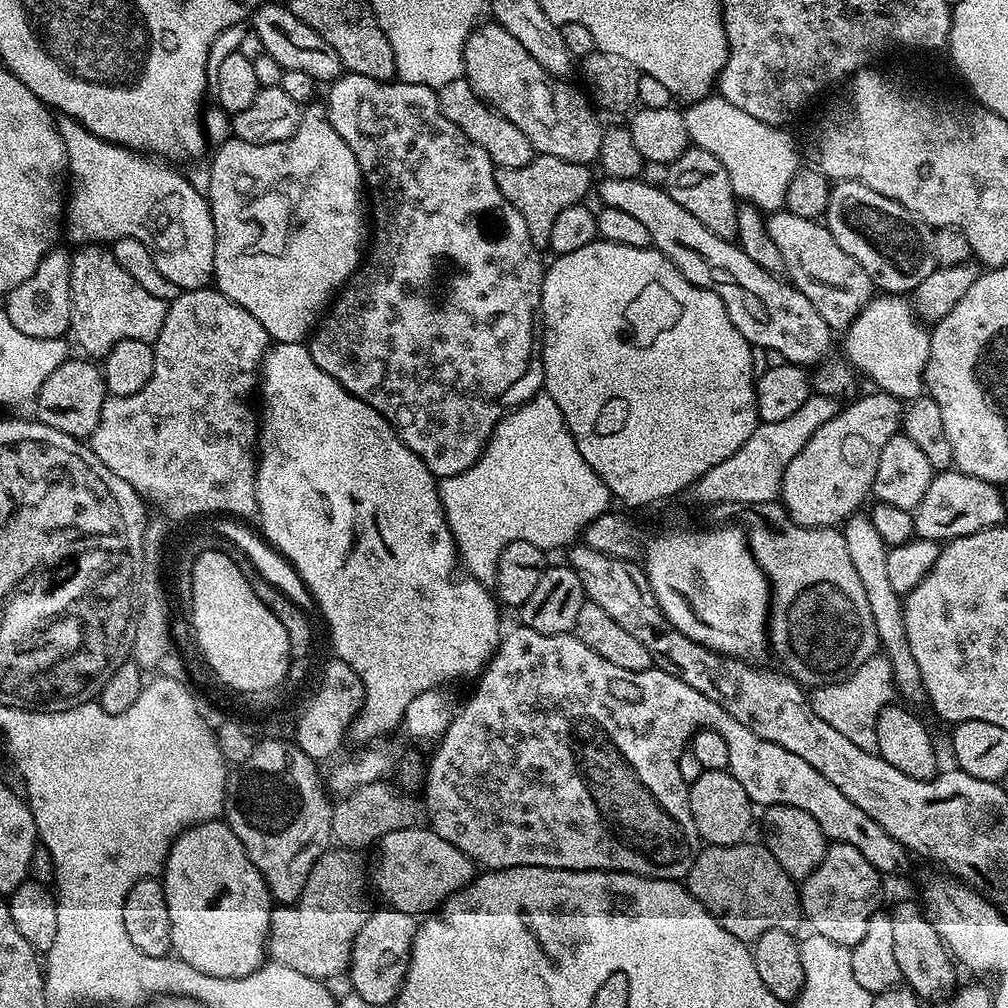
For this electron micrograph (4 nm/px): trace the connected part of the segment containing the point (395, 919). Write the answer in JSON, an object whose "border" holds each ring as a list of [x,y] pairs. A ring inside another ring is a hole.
{"border":[[[380,906],[377,912],[375,909],[368,915],[366,922],[362,922],[362,930],[358,930],[358,938],[354,938],[352,960],[346,973],[346,980],[352,983],[351,991],[355,995],[378,1006],[391,1005],[395,1001],[408,973],[408,955],[412,952],[417,927],[416,916],[387,906]]]}

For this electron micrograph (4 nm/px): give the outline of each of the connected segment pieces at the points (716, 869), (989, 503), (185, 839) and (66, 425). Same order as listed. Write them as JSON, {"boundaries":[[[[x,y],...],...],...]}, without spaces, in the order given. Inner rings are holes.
{"boundaries":[[[[741,842],[730,846],[701,847],[686,877],[686,887],[708,913],[734,938],[754,942],[766,930],[786,930],[795,933],[802,924],[800,889],[763,843]]],[[[959,470],[935,473],[922,502],[914,509],[915,535],[922,540],[947,542],[1005,523],[1004,496],[1000,492],[1003,491],[997,485]]],[[[223,819],[207,820],[204,824],[196,824],[192,828],[185,828],[175,840],[164,863],[162,883],[166,894],[166,906],[170,910],[170,938],[172,939],[172,952],[179,956],[182,962],[194,966],[194,970],[202,970],[202,974],[214,974],[214,978],[242,978],[254,974],[265,963],[266,949],[268,947],[268,931],[270,930],[270,918],[274,911],[272,895],[268,893],[268,883],[262,878],[262,874],[250,862],[242,842],[229,828]]],[[[80,359],[84,360],[64,360],[62,366],[58,366],[58,370],[54,370],[50,378],[46,378],[46,382],[42,382],[34,401],[34,416],[40,423],[54,430],[62,430],[68,436],[88,438],[98,426],[98,418],[102,414],[106,399],[106,389],[103,371],[97,365],[95,368],[91,359]]]]}

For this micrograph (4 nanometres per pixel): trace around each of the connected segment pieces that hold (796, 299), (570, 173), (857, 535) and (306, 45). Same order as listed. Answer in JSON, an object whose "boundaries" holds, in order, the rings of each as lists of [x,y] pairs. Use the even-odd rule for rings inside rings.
{"boundaries":[[[[613,176],[601,179],[601,181],[601,184],[600,181],[598,184],[601,200],[599,203],[606,208],[623,210],[625,214],[630,214],[632,217],[638,218],[638,222],[645,224],[646,230],[650,230],[652,247],[662,253],[670,262],[674,262],[678,271],[687,280],[694,282],[694,286],[718,294],[718,298],[722,298],[722,302],[726,306],[726,314],[730,314],[730,322],[734,322],[734,326],[740,331],[742,338],[746,338],[749,344],[760,350],[777,349],[783,353],[783,357],[788,360],[789,364],[801,366],[818,363],[820,356],[826,355],[831,350],[833,329],[828,328],[826,322],[822,322],[822,314],[818,314],[818,310],[814,310],[814,306],[810,302],[810,298],[806,298],[806,294],[799,292],[793,284],[787,279],[781,278],[777,273],[762,270],[762,266],[758,266],[758,262],[746,258],[739,243],[723,240],[718,238],[718,234],[714,234],[714,230],[706,230],[706,226],[702,226],[702,222],[698,222],[698,218],[694,218],[694,214],[690,214],[690,210],[682,210],[682,206],[678,206],[678,202],[674,202],[674,198],[670,198],[670,194],[659,183],[656,183],[657,185],[647,184],[644,178],[627,180]]],[[[536,154],[530,162],[526,162],[526,166],[496,168],[496,181],[498,190],[502,190],[502,198],[506,198],[518,214],[522,214],[522,222],[526,222],[526,230],[530,230],[530,242],[544,250],[548,248],[550,230],[558,214],[562,214],[566,206],[581,203],[591,188],[593,191],[592,170],[587,164]]],[[[868,514],[849,516],[842,525],[842,531],[850,553],[850,562],[854,562],[854,571],[862,582],[862,590],[866,590],[866,602],[870,602],[870,614],[874,614],[880,648],[882,655],[888,659],[888,671],[894,674],[896,692],[908,700],[923,701],[925,695],[922,670],[918,670],[918,662],[914,662],[914,653],[911,652],[910,641],[906,638],[902,596],[894,590],[894,586],[890,586],[886,566],[889,545],[885,544],[882,534],[878,534],[878,529]]],[[[261,3],[260,7],[251,13],[250,28],[261,39],[264,55],[274,58],[281,70],[302,70],[302,74],[310,74],[310,78],[318,82],[331,82],[341,75],[342,65],[330,42],[326,42],[322,34],[310,30],[306,22],[294,18],[294,14],[283,3]]]]}

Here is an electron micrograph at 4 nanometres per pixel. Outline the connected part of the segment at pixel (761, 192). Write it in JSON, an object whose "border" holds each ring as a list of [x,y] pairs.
{"border":[[[709,94],[704,100],[696,100],[683,109],[689,141],[695,147],[706,150],[726,166],[730,174],[730,186],[737,198],[751,202],[765,213],[779,212],[786,202],[786,190],[790,178],[802,166],[802,160],[792,145],[792,136],[783,127],[767,124],[746,110],[738,110],[718,94]]]}

